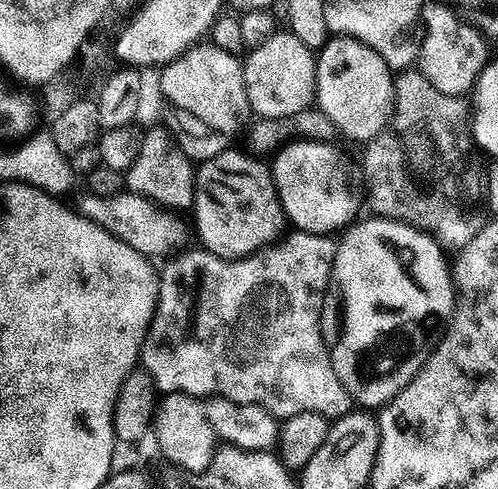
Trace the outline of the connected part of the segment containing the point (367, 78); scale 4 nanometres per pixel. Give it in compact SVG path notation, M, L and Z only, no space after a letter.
M333 35L323 48L319 49L316 56L316 99L315 103L324 111L326 118L334 122L337 133L349 136L352 140L367 142L373 136L388 127L388 118L392 114L392 102L394 93L392 81L394 79L393 69L382 62L382 58L370 46L355 40L353 36Z

